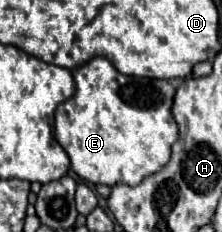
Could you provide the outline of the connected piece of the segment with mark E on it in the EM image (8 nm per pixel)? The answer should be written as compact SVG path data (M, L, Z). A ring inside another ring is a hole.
M93 58L87 64L75 68L73 78L77 86L75 96L57 106L53 132L57 142L71 158L71 168L75 174L93 184L115 186L121 182L127 186L137 186L145 176L159 172L169 162L171 146L179 140L179 128L171 114L175 96L175 86L171 82L125 76L117 72L107 58Z

